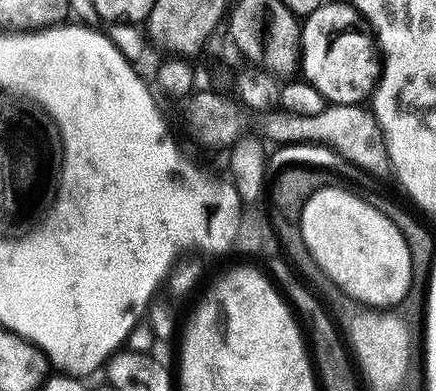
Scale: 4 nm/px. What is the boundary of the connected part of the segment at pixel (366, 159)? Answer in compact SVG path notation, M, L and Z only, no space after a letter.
M328 104L325 112L317 112L317 116L297 116L282 108L276 108L266 111L260 118L263 119L259 122L258 133L264 139L272 138L275 144L297 145L308 142L327 146L335 150L344 163L352 162L357 169L364 170L367 174L388 173L387 145L377 120L366 105Z

